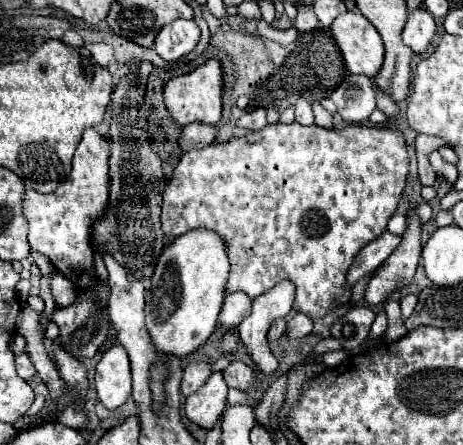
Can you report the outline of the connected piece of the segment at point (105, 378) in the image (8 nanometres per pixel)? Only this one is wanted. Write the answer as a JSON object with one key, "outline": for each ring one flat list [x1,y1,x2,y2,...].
{"outline":[[119,344,103,352,95,372,95,386,99,400,107,410,123,406,131,396,129,358]]}

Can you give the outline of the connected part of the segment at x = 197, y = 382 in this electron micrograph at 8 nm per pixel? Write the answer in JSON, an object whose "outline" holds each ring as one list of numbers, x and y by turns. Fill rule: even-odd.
{"outline":[[191,362,183,370,183,380,181,380,181,394,189,396,193,394,199,386,205,384,205,380,211,376,211,364,207,362]]}

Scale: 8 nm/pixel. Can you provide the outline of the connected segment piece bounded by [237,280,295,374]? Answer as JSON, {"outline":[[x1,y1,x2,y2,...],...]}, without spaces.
{"outline":[[281,280,265,294,253,300,253,312,239,324,241,342,247,346,253,362,265,374,277,370,277,360,267,346,267,330,277,318,285,318,293,310,295,286,291,280]]}

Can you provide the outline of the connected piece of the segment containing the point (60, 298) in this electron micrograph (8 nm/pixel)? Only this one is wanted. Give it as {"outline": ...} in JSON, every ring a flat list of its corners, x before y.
{"outline":[[55,274,51,280,51,290,55,296,57,306,69,306,77,298,77,290,69,278,61,278,61,274]]}

